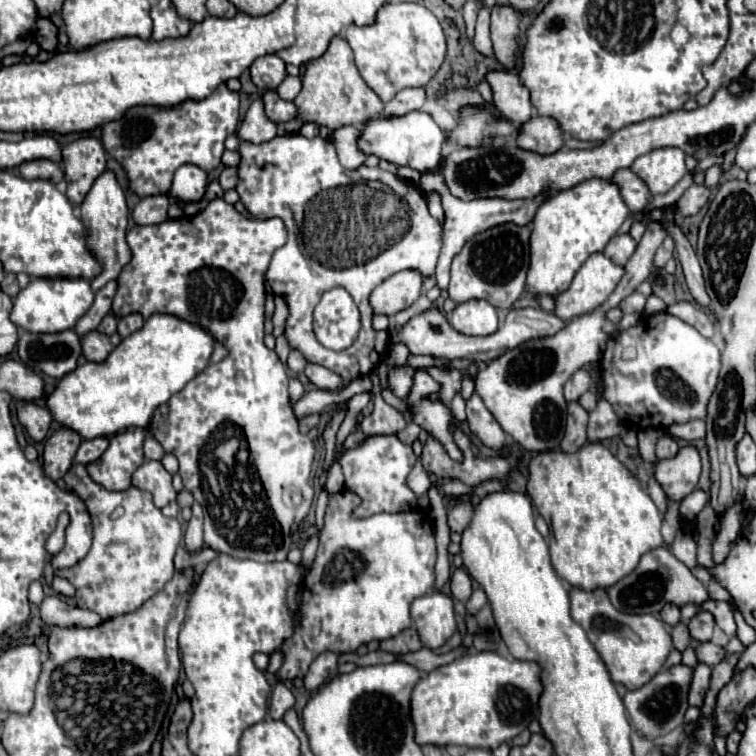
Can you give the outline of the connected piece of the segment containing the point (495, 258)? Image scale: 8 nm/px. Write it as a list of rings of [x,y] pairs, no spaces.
[[[503,224],[469,240],[463,246],[461,254],[453,258],[449,282],[451,300],[461,304],[473,298],[483,298],[495,308],[511,308],[525,290],[525,274],[529,268],[529,234],[531,224],[525,228],[519,228],[515,224]]]

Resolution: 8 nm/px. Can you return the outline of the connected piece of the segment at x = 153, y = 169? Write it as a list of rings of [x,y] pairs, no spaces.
[[[221,84],[201,102],[187,100],[171,108],[133,106],[123,114],[123,118],[101,126],[101,140],[105,152],[125,170],[129,190],[143,198],[151,194],[167,194],[175,170],[183,164],[195,164],[207,172],[217,168],[225,152],[223,142],[229,134],[237,132],[237,124],[239,94]]]

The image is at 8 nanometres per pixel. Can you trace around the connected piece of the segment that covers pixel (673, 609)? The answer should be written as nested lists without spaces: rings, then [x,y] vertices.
[[[667,604],[667,606],[661,610],[659,618],[661,618],[667,626],[675,626],[675,624],[679,622],[679,608],[677,608],[675,604]]]

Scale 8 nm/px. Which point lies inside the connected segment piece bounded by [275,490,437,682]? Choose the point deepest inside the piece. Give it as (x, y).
(367, 572)

